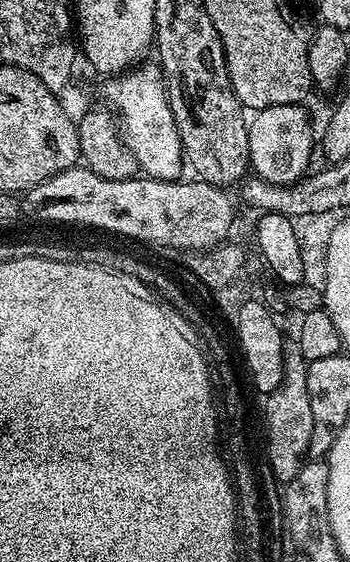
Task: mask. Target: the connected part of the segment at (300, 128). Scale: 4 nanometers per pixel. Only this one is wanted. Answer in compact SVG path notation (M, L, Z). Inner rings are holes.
M274 105L271 108L256 111L248 121L247 139L249 140L250 169L252 173L267 183L288 186L299 181L308 173L313 154L313 144L317 134L305 106Z

